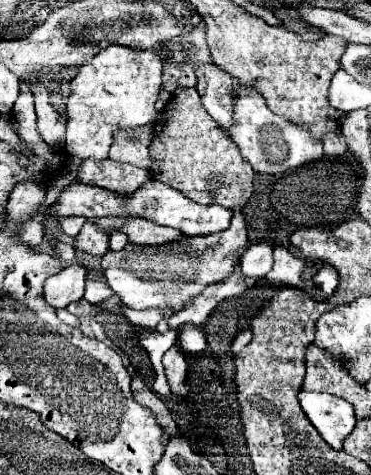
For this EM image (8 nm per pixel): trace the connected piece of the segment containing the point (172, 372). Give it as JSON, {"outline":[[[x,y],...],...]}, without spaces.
{"outline":[[[174,345],[170,351],[164,353],[164,371],[168,377],[168,383],[186,383],[186,361],[182,357],[182,351],[178,345]]]}

